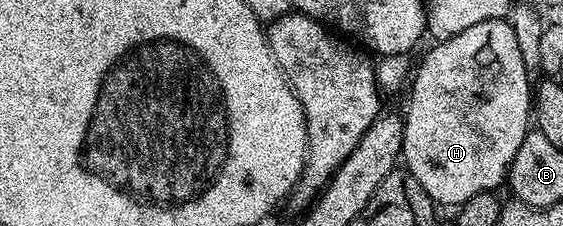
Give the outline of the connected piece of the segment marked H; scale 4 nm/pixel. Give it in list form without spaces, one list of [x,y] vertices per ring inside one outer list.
[[[508,18],[492,19],[491,21],[479,21],[479,25],[471,25],[471,29],[463,29],[463,33],[455,33],[455,37],[443,39],[432,44],[434,47],[425,55],[425,60],[421,64],[416,64],[415,74],[411,79],[411,88],[413,92],[409,95],[409,108],[403,111],[405,120],[405,136],[401,142],[401,153],[404,166],[423,185],[423,189],[434,204],[453,203],[460,205],[467,202],[475,193],[484,191],[496,192],[497,186],[506,182],[509,166],[519,153],[519,145],[523,145],[525,134],[531,129],[531,84],[527,79],[527,72],[524,69],[522,54],[519,51],[518,40],[515,38],[515,30],[509,23]]]

